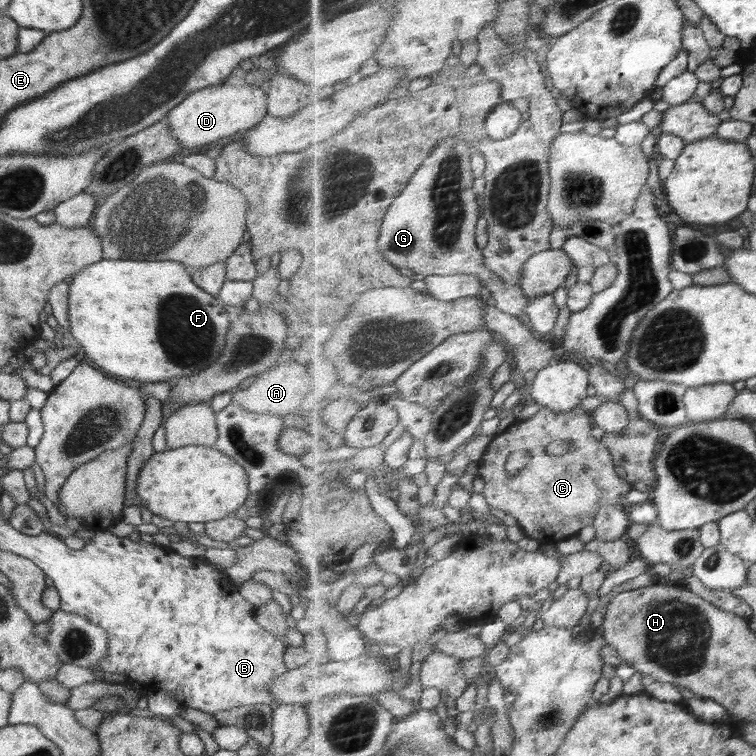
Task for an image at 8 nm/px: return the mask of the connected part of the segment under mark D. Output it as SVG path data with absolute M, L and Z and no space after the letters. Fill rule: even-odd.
M224 83L208 86L190 93L183 102L165 116L171 135L181 147L190 150L196 146L220 145L242 131L253 129L267 114L267 93L259 84L236 87Z

